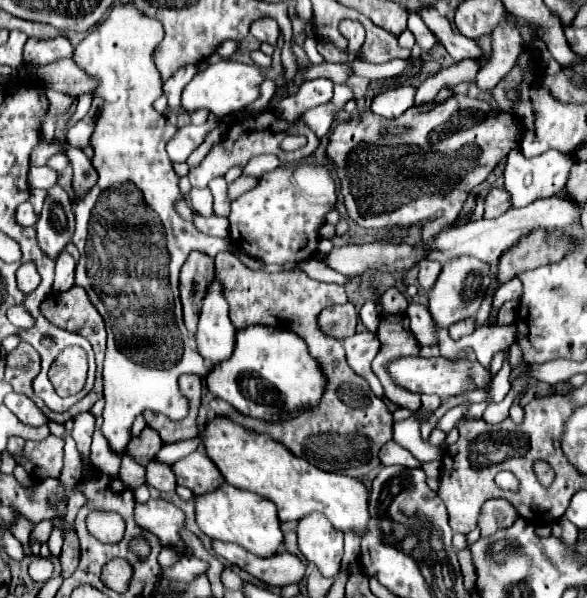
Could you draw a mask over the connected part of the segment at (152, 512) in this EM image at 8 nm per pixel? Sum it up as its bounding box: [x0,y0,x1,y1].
[134,499,192,557]

